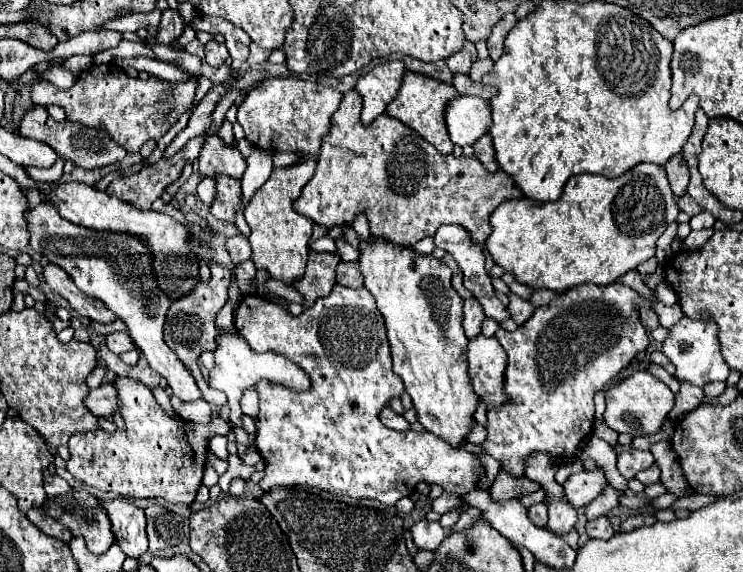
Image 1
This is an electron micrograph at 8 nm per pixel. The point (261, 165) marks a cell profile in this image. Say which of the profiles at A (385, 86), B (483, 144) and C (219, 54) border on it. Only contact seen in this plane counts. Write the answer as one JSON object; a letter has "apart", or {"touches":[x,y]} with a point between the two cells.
{"A":"apart","B":"apart","C":"apart"}

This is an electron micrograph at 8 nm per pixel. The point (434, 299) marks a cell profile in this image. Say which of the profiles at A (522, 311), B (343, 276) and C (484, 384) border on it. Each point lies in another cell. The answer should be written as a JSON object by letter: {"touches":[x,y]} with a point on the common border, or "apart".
{"A":"apart","B":{"touches":[361,272]},"C":{"touches":[467,370]}}

